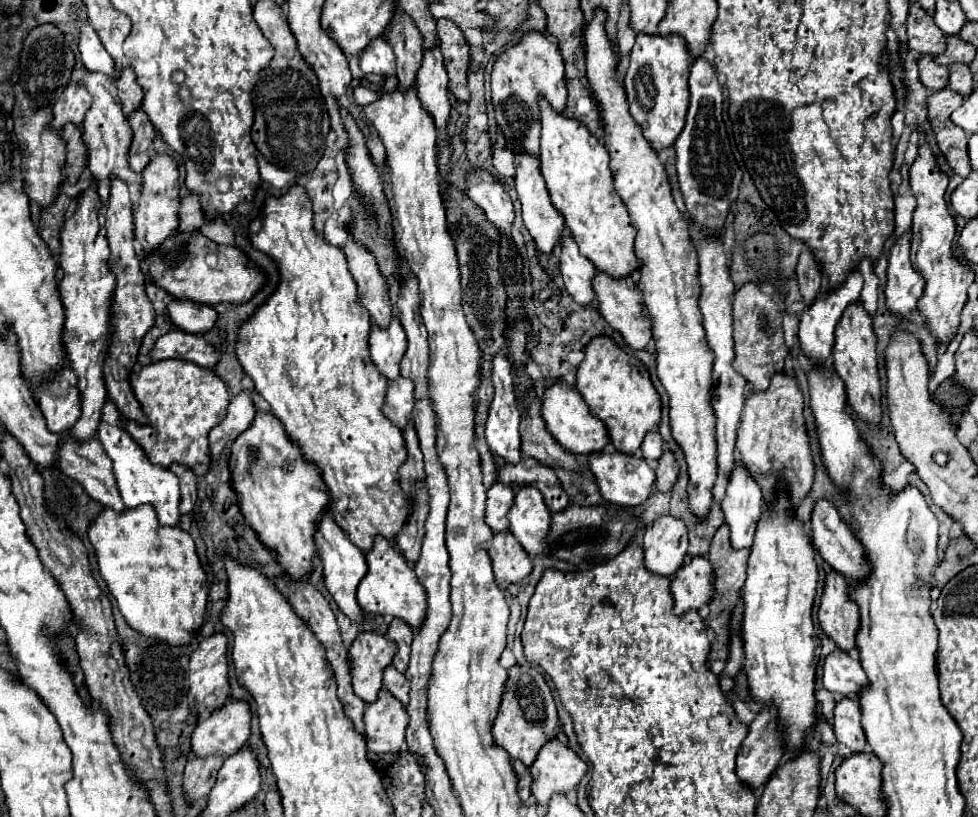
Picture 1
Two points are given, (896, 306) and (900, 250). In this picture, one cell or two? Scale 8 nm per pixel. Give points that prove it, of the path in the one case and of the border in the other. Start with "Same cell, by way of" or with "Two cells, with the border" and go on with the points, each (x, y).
Same cell, by way of (891, 287)

